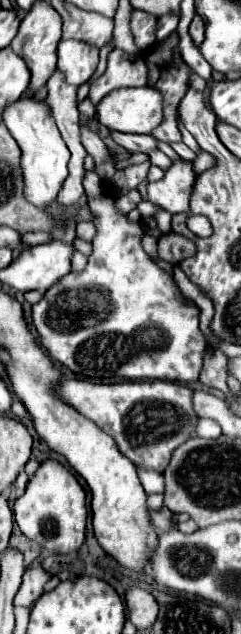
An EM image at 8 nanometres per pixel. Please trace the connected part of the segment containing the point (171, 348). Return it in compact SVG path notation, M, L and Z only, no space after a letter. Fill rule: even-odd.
M108 196L104 198L88 198L88 206L92 212L92 222L96 226L96 236L92 240L92 254L88 256L88 264L82 272L70 272L64 278L60 278L54 286L50 286L44 294L44 298L32 306L32 318L34 318L34 326L38 330L40 336L40 344L46 348L48 356L60 364L64 364L66 368L70 368L74 374L82 374L86 378L128 378L128 380L170 380L170 382L196 382L200 368L202 368L202 356L208 350L206 348L206 340L198 328L198 314L200 310L194 304L184 302L184 298L180 298L180 290L174 284L172 276L166 274L164 270L160 270L150 256L144 252L142 248L142 226L140 222L128 222L128 218L120 212L116 212L114 208L114 200Z

